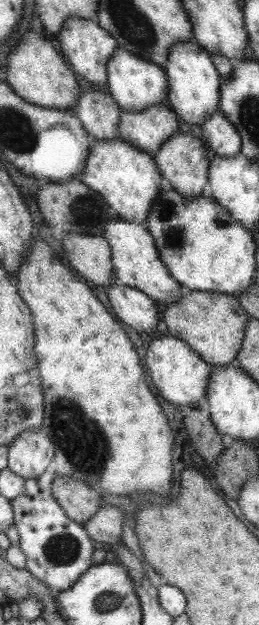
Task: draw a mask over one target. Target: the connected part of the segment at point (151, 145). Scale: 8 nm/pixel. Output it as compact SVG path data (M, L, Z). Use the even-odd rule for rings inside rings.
M165 105L149 106L138 112L121 110L121 113L118 137L147 154L155 155L177 134L177 119Z

